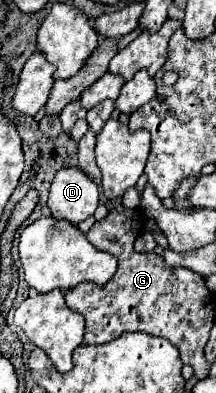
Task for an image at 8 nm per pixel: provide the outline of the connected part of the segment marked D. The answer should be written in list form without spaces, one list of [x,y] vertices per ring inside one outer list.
[[[78,167],[60,169],[52,181],[48,209],[56,211],[62,219],[78,225],[94,215],[98,207],[98,185]]]

